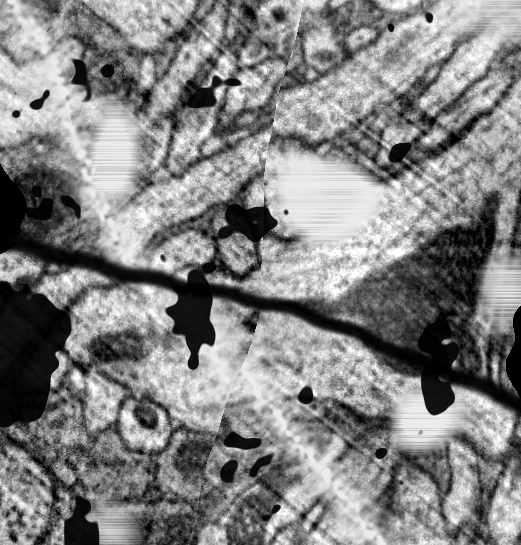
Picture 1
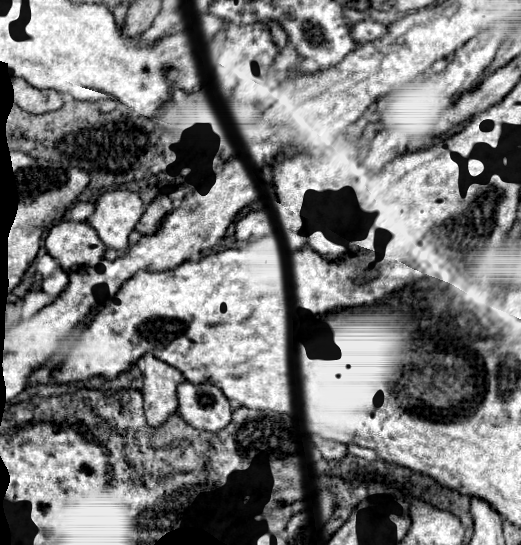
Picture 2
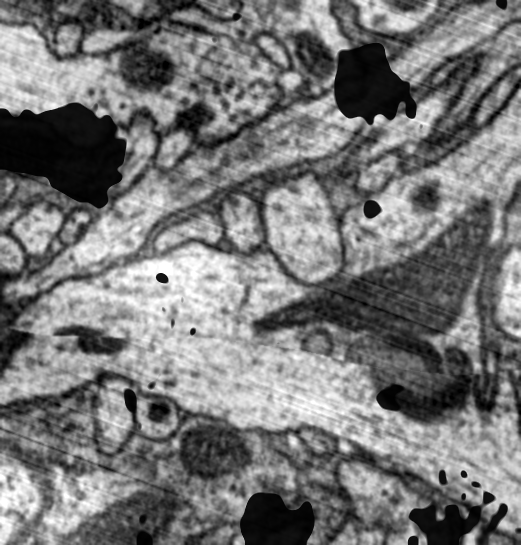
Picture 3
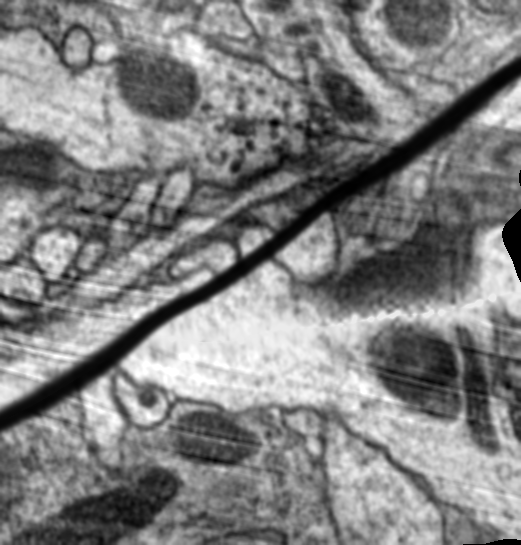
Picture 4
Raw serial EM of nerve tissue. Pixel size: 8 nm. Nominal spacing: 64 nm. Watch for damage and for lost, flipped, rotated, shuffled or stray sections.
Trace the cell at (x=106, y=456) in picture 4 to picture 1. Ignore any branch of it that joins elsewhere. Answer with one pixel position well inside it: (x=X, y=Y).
(x=103, y=399)

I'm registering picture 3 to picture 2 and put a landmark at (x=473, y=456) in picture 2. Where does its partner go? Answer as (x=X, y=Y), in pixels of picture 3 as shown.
(x=457, y=451)

